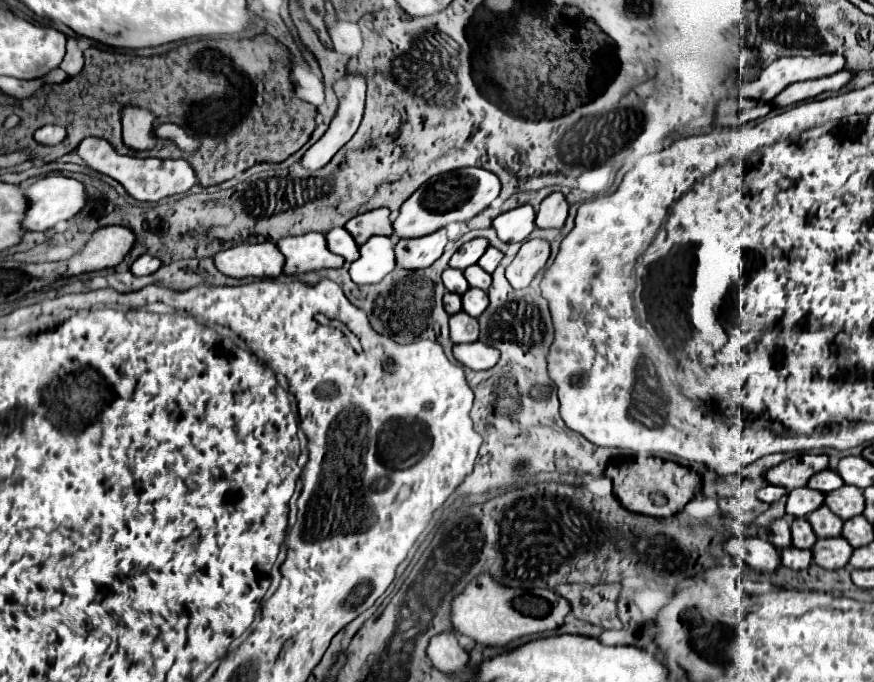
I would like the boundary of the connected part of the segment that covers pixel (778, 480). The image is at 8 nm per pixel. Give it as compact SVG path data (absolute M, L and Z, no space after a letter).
M794 455L780 465L768 469L764 473L764 479L770 485L786 487L786 489L796 489L808 483L810 475L828 469L828 457L824 455Z

